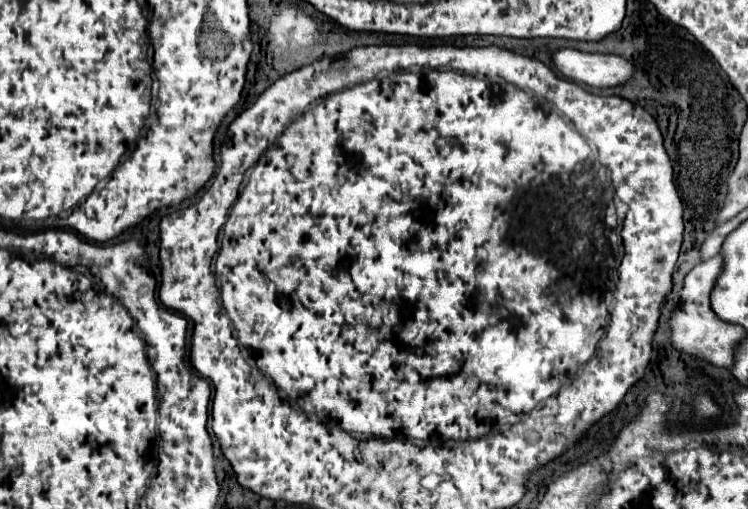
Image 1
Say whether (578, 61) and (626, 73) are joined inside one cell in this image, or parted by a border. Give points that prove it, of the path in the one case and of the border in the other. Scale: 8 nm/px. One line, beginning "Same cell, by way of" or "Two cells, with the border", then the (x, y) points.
Same cell, by way of (602, 67)

